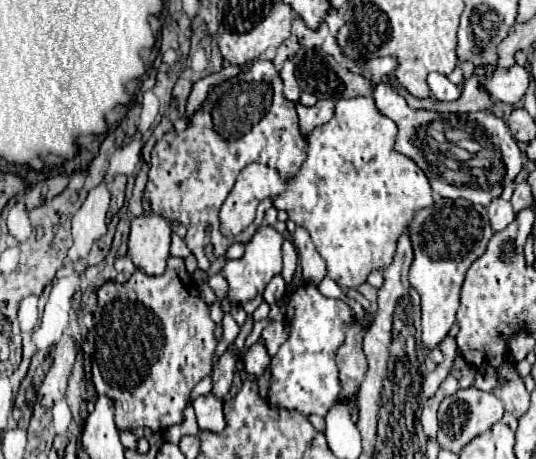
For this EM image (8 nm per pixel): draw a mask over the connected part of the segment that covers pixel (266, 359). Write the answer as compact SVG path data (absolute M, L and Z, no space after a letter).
M259 339L257 343L253 343L247 353L243 355L243 369L249 375L261 375L265 371L265 367L271 363L271 357L265 349L265 343Z

